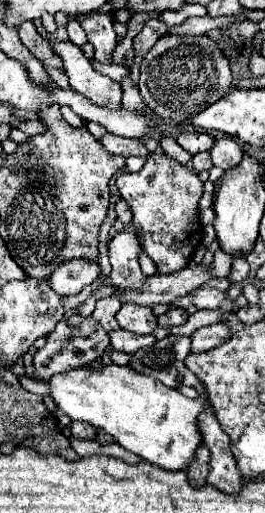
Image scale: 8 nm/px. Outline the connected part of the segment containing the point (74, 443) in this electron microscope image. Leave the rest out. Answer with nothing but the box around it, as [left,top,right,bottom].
[70,436,129,458]

